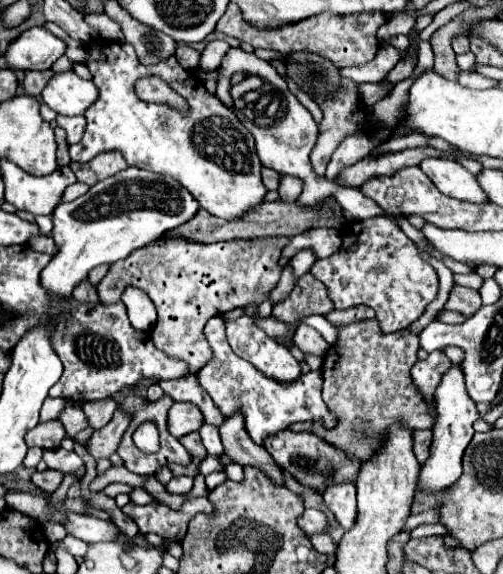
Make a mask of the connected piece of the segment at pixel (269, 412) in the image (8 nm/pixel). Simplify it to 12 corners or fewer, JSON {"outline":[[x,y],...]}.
{"outline":[[221,316],[204,328],[213,358],[197,374],[223,410],[263,440],[293,422],[335,418],[321,372],[267,378],[239,358]]}

